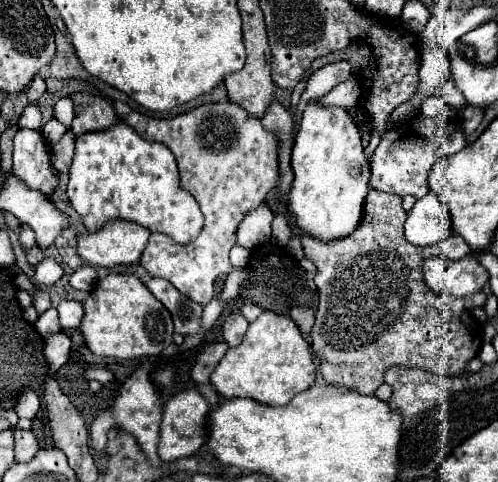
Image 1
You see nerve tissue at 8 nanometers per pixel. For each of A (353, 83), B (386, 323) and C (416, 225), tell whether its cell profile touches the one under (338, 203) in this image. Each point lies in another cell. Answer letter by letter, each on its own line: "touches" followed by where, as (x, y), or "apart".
A: touches (332, 105)
B: touches (346, 234)
C: apart

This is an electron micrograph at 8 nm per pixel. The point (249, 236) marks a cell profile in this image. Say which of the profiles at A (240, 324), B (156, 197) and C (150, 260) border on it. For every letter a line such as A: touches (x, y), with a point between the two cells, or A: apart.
A: apart
B: apart
C: touches (243, 218)

